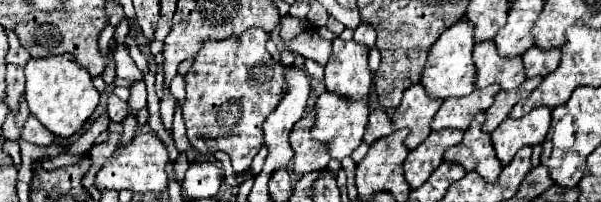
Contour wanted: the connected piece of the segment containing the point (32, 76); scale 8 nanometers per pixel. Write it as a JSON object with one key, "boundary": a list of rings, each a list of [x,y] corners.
{"boundary":[[[54,55],[54,57],[40,57],[30,59],[24,65],[26,73],[26,103],[32,111],[32,115],[54,135],[58,137],[70,137],[74,135],[94,113],[96,105],[100,103],[100,93],[92,85],[90,73],[86,73],[86,67],[78,65],[74,57],[66,55]]]}

